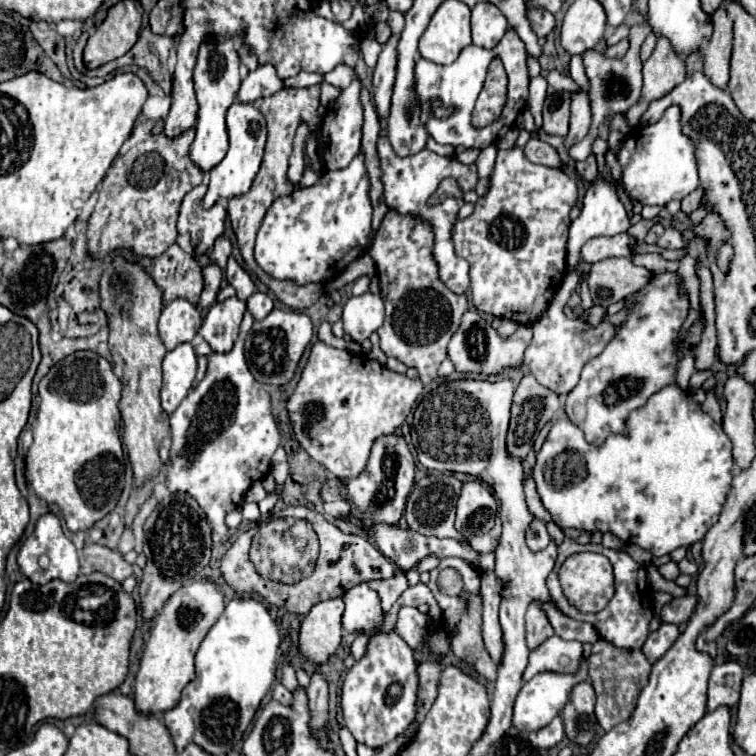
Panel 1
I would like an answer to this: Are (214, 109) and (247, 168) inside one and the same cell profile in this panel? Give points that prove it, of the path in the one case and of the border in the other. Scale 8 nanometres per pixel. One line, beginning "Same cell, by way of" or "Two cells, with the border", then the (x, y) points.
Two cells, with the border (206, 175), (213, 166), (219, 164), (226, 156), (229, 147), (229, 133), (227, 132), (225, 116), (229, 106), (236, 101)

